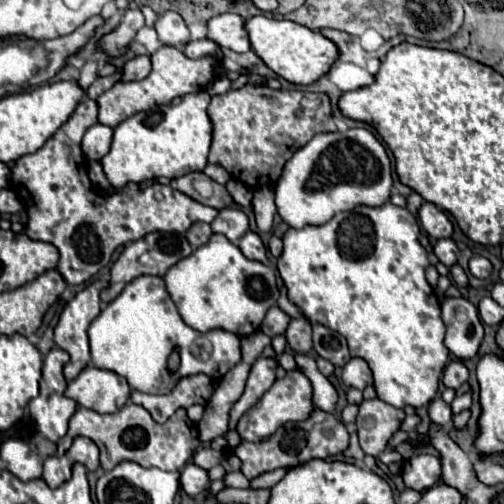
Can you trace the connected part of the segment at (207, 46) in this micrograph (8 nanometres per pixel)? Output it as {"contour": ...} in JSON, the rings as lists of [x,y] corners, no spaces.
{"contour":[[[197,40],[197,42],[189,42],[183,52],[189,58],[203,58],[203,56],[215,56],[215,52],[219,50],[219,46],[211,40]]]}

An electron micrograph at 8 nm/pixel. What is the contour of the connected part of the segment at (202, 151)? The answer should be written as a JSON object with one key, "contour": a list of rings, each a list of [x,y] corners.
{"contour":[[[195,92],[187,94],[183,98],[173,100],[171,104],[155,106],[149,110],[143,110],[139,114],[133,114],[131,118],[123,120],[113,128],[113,140],[109,152],[101,158],[103,172],[113,188],[123,188],[127,182],[145,182],[151,178],[179,178],[189,172],[203,172],[207,164],[207,154],[211,146],[211,120],[207,116],[209,106],[209,94],[207,92]]]}

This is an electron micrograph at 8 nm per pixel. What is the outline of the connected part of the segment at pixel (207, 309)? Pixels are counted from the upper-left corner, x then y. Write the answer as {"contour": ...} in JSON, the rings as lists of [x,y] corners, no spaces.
{"contour":[[[213,234],[207,244],[193,250],[191,258],[171,266],[165,274],[165,284],[185,324],[199,332],[227,330],[237,336],[249,336],[259,330],[263,316],[279,300],[275,270],[245,258],[223,234]]]}

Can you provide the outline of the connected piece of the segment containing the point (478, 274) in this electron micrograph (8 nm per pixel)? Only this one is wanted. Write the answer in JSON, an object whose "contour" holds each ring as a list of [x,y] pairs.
{"contour":[[[473,256],[469,260],[469,272],[475,276],[475,278],[489,278],[491,274],[491,262],[483,256]]]}

